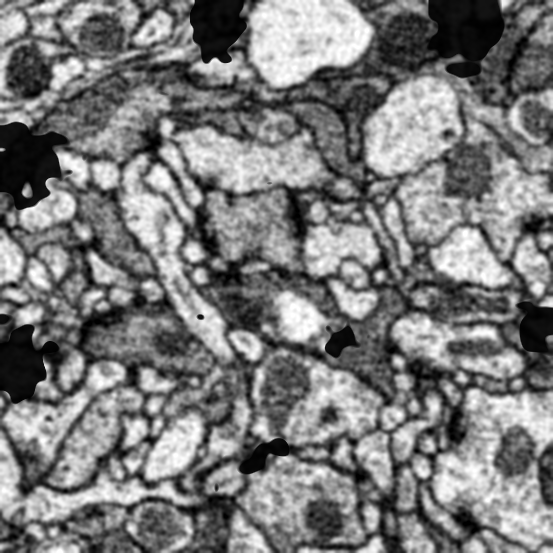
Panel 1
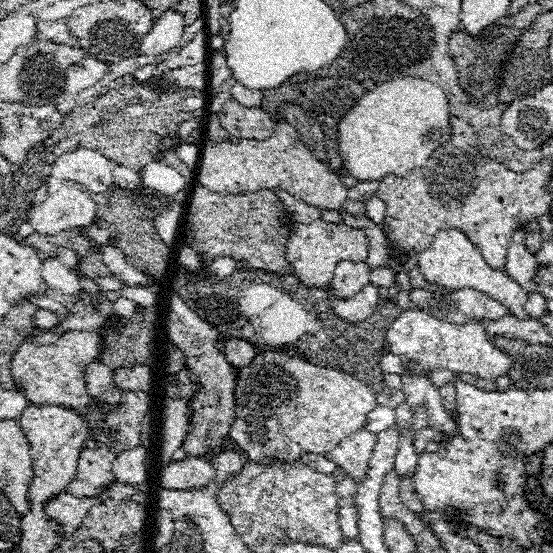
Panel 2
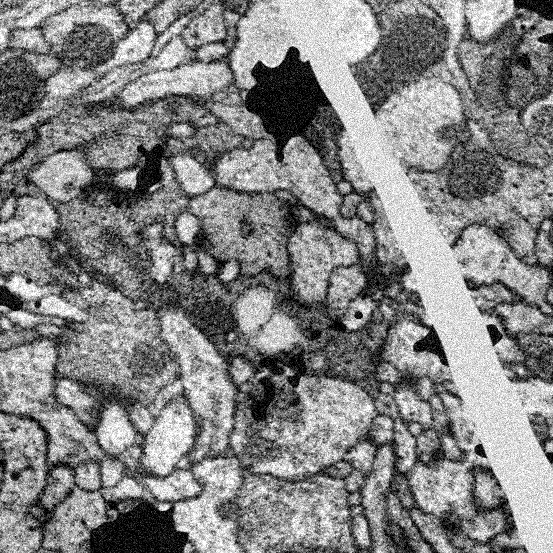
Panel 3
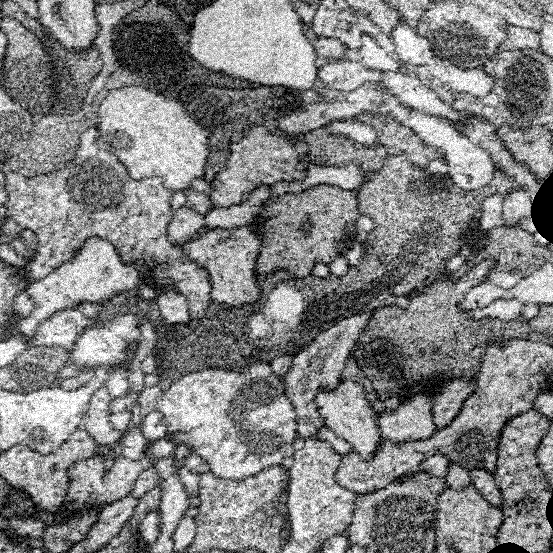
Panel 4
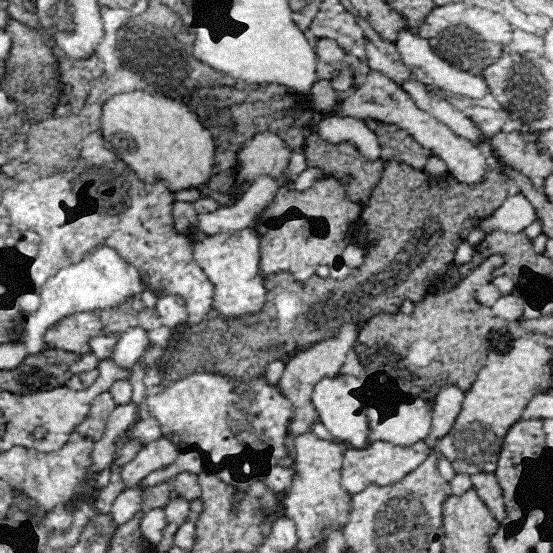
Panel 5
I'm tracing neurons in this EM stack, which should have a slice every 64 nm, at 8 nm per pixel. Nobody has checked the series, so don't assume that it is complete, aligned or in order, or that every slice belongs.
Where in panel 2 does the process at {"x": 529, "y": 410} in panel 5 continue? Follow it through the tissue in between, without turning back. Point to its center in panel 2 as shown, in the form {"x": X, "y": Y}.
{"x": 12, "y": 405}

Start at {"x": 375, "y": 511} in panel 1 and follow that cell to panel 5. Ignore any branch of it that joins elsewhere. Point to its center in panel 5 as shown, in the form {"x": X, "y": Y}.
{"x": 185, "y": 537}

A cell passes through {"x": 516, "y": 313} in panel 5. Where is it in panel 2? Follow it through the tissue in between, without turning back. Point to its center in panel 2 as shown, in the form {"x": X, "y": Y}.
{"x": 43, "y": 302}

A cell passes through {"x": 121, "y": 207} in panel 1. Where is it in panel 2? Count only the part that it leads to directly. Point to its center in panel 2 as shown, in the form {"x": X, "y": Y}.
{"x": 213, "y": 412}

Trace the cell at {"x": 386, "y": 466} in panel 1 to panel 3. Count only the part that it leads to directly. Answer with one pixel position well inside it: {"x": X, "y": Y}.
{"x": 361, "y": 458}

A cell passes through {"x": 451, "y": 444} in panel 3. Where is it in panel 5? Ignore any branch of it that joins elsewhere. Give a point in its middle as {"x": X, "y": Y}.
{"x": 50, "y": 479}

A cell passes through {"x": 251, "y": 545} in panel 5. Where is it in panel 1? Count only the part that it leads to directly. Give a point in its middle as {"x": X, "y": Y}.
{"x": 295, "y": 502}

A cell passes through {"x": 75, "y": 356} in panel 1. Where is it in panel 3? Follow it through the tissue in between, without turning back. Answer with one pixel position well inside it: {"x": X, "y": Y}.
{"x": 70, "y": 394}

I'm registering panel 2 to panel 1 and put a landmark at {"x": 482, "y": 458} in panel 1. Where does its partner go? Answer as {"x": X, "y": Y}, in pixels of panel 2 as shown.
{"x": 473, "y": 458}

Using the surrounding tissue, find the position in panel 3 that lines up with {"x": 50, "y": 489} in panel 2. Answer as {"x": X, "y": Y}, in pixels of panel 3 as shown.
{"x": 23, "y": 493}

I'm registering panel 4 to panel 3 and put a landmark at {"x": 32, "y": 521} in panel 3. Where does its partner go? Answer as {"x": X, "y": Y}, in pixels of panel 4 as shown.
{"x": 511, "y": 517}

